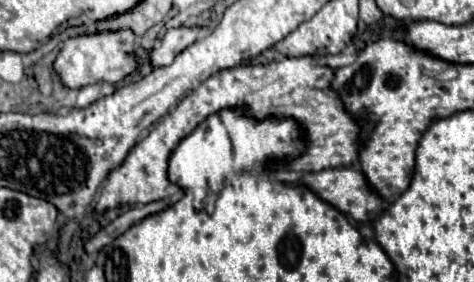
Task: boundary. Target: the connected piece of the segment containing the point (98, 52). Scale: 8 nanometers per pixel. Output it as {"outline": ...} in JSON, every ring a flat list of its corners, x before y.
{"outline":[[108,30,96,34,82,34,64,40,64,48,60,50,54,62,54,70,58,72,62,84,66,84,68,88,84,88,98,80,120,82,136,68,134,50,136,50,136,36,132,30]]}

